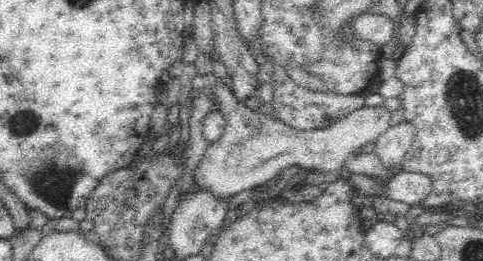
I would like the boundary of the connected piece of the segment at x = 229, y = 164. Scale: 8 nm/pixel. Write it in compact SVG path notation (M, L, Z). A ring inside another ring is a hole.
M218 79L212 87L212 95L219 102L219 111L225 118L224 134L205 151L195 169L195 186L209 190L228 200L240 191L261 186L277 177L291 165L317 172L342 172L342 165L359 147L375 141L390 125L391 112L384 107L361 107L344 115L326 128L303 131L288 126L273 116L251 111L234 95L230 83Z

